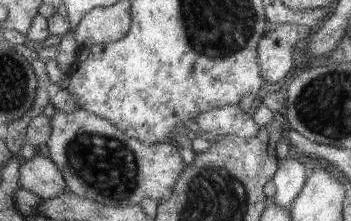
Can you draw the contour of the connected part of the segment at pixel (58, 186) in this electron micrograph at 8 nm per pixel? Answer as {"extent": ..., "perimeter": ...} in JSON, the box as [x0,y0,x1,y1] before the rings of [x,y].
{"extent":[19,150,67,200],"perimeter":[[[30,150],[24,158],[25,162],[19,167],[19,180],[24,189],[44,200],[67,191],[63,171],[50,158]]]}

